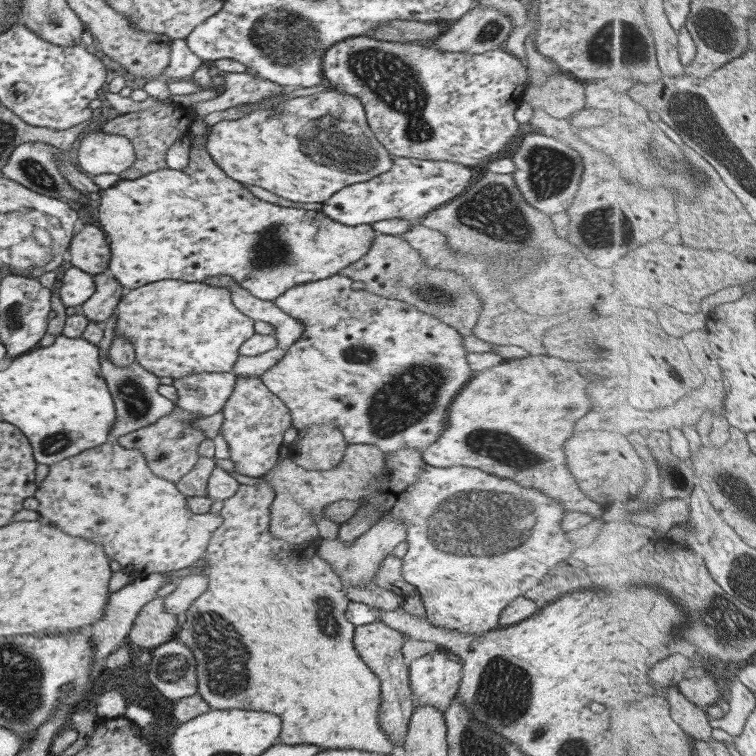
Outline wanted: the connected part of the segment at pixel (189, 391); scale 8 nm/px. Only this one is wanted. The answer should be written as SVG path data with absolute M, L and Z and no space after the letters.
M205 372L174 379L178 399L175 406L198 416L210 416L222 411L236 386L233 372Z

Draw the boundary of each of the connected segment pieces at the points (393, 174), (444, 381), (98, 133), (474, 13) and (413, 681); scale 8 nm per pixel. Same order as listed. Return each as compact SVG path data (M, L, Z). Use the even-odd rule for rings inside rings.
M395 157L390 170L370 180L345 186L322 204L321 211L346 226L370 225L393 218L418 224L426 213L466 191L472 180L471 169L448 160Z
M339 273L328 278L294 286L283 292L274 301L280 310L300 320L303 323L304 331L293 346L288 348L287 354L283 356L282 360L262 374L261 380L268 387L268 390L273 392L289 408L293 426L297 430L303 430L303 428L307 428L312 424L328 424L329 426L335 426L342 432L348 445L374 444L374 446L380 448L385 456L392 456L392 452L398 452L402 448L414 448L416 452L423 455L427 451L426 448L430 444L434 444L440 438L440 433L447 428L446 412L448 406L474 374L467 362L468 353L462 345L462 335L458 333L458 330L447 326L445 323L439 322L428 314L419 312L410 304L394 299L381 298L362 289L356 291L352 289L353 284L351 278Z
M102 124L91 126L90 131L82 136L80 147L76 150L76 160L82 166L82 170L93 175L120 175L130 168L134 158L136 158L135 150L128 138L102 131Z
M482 4L472 7L462 18L449 24L448 30L434 41L427 43L440 51L483 53L488 50L503 48L503 42L510 36L514 25L510 15Z
M442 648L414 659L409 677L415 705L432 705L445 714L459 690L461 668Z

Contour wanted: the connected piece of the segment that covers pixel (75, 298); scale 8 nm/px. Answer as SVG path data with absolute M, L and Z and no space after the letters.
M72 266L65 269L62 287L59 291L59 298L64 304L64 308L79 309L94 295L94 291L95 282L92 275Z

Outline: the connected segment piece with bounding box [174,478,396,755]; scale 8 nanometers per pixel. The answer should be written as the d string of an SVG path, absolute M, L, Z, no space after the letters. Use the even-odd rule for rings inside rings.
M261 478L256 485L241 484L236 490L236 494L223 500L223 508L219 511L223 522L214 530L212 538L207 546L202 558L206 558L206 564L200 575L208 577L208 588L202 592L185 611L186 620L174 638L182 643L186 643L188 649L196 656L198 664L197 685L200 696L216 710L228 708L238 708L242 710L264 710L278 714L282 718L282 736L280 741L288 746L298 746L302 744L314 744L323 750L336 749L356 749L370 751L378 754L392 754L394 752L394 741L386 731L380 730L378 725L378 712L380 712L380 702L382 702L382 691L380 691L380 679L366 666L366 662L360 658L360 654L354 648L354 624L345 616L348 606L348 597L343 590L344 585L340 580L340 575L332 569L333 567L315 552L317 541L308 540L302 544L290 544L282 538L274 538L270 534L270 507L275 499L275 490L268 481Z

